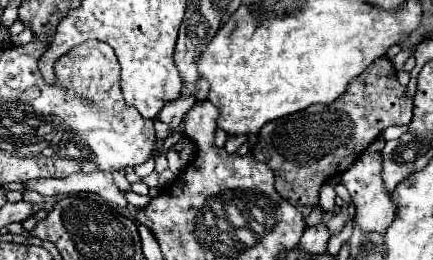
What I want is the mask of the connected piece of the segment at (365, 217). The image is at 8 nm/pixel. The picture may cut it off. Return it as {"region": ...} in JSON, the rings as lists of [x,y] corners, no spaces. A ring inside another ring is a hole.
{"region":[[[365,152],[343,176],[341,184],[349,190],[353,204],[355,204],[355,220],[361,232],[379,232],[385,234],[385,230],[391,226],[391,220],[395,218],[395,204],[391,202],[391,194],[385,192],[383,180],[381,180],[381,154],[379,152]]]}

